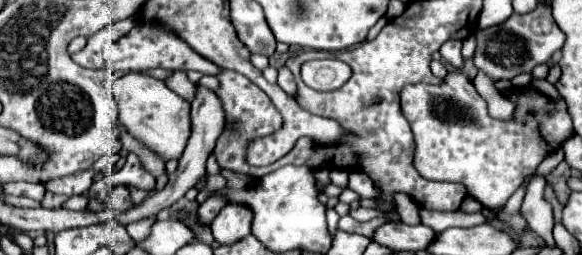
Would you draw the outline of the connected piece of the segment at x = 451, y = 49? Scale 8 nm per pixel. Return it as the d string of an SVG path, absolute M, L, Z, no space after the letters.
M451 39L445 42L439 50L441 56L455 69L461 69L463 67L463 58L461 55L462 45L462 40Z

